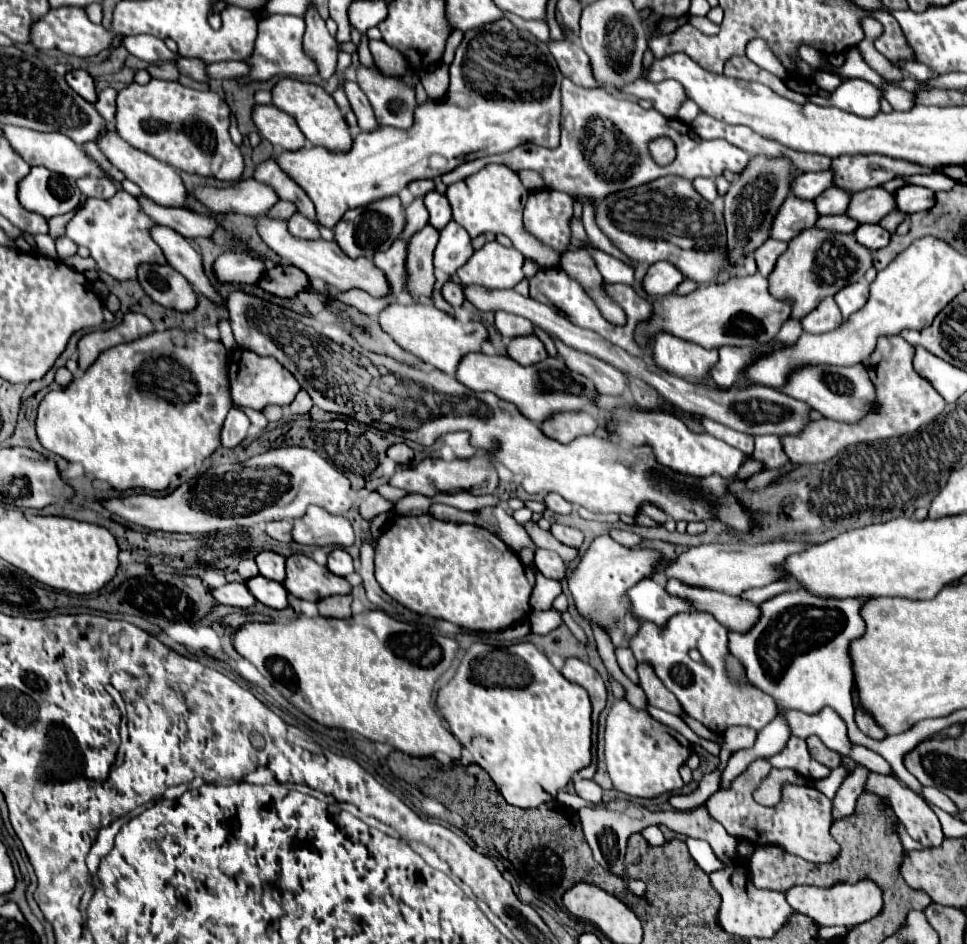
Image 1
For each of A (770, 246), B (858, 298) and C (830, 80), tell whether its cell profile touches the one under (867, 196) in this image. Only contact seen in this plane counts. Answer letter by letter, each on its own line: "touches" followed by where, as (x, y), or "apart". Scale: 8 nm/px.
A: apart
B: apart
C: apart

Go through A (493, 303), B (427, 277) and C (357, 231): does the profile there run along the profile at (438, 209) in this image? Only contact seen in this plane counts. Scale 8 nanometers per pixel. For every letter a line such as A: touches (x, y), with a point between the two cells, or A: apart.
A: apart
B: touches (433, 227)
C: apart

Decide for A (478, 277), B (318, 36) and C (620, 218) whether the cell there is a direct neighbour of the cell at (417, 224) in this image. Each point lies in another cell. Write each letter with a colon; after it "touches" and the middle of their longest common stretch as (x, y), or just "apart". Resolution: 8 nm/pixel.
A: apart
B: apart
C: apart

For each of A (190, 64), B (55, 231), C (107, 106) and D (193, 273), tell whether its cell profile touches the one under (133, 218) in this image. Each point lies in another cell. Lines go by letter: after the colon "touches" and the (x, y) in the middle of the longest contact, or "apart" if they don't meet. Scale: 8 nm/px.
A: apart
B: touches (72, 217)
C: apart
D: touches (157, 243)

